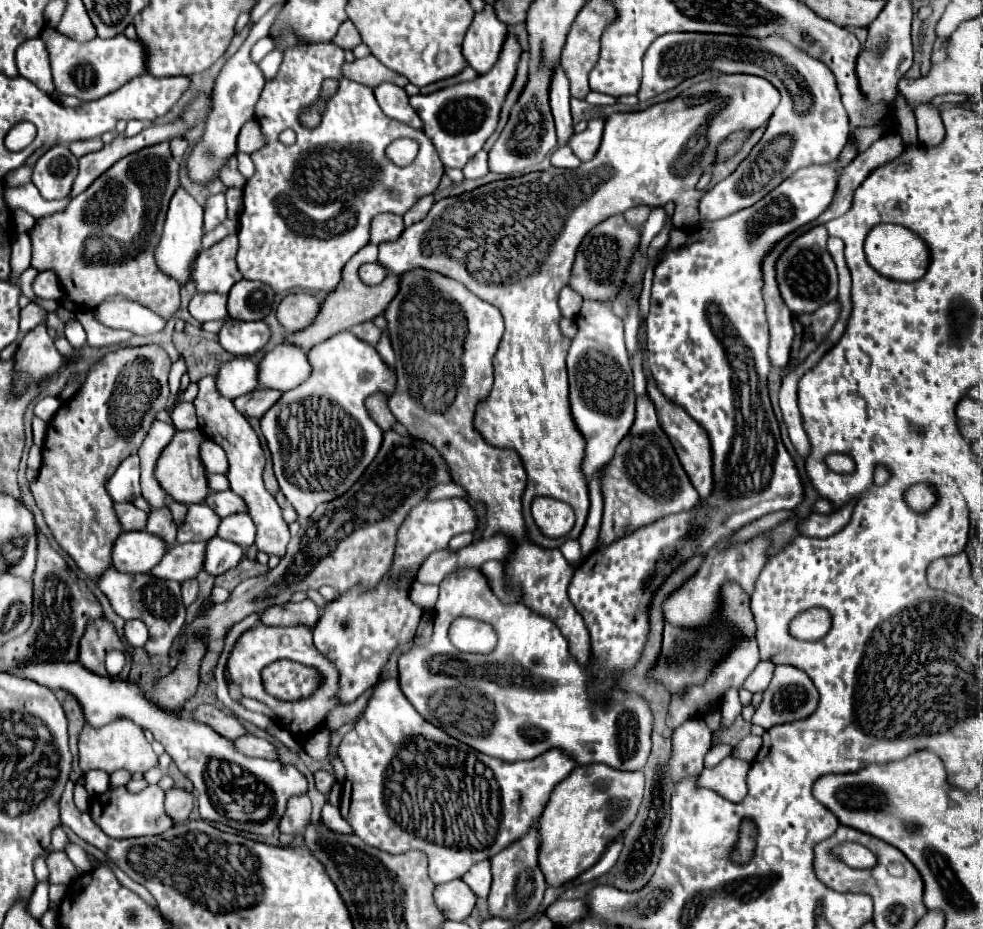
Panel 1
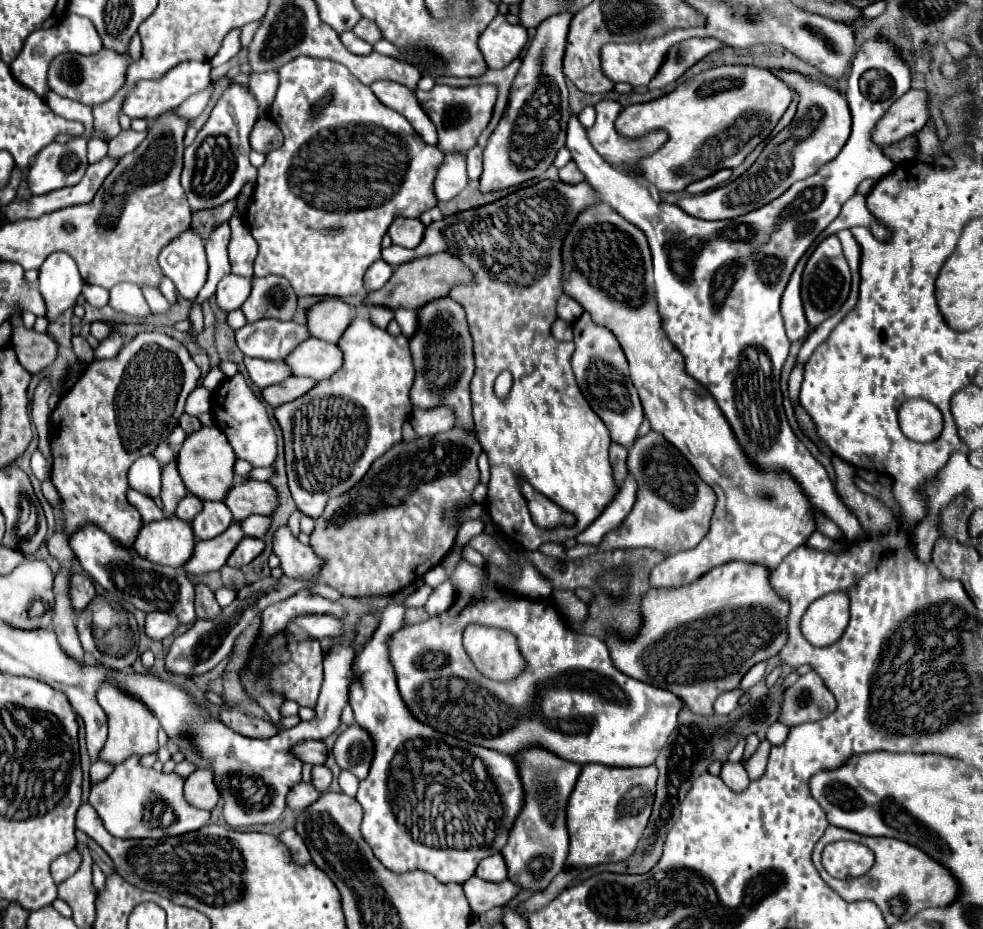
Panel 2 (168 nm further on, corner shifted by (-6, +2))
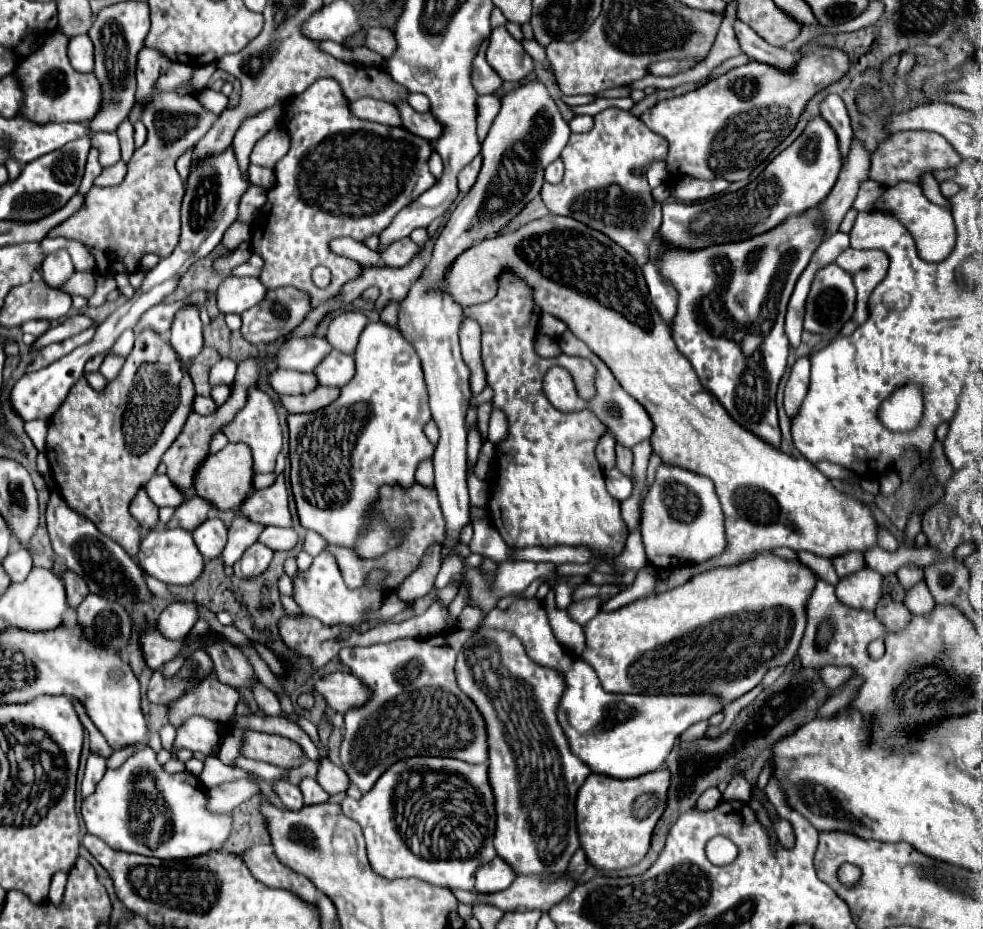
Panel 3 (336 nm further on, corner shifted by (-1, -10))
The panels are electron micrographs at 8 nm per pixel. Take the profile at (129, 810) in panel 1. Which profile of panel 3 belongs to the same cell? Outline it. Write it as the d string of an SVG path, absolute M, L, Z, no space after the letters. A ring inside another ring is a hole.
M149 746L139 748L131 758L127 758L119 768L107 770L97 786L97 792L83 802L83 820L87 832L101 838L113 850L153 856L159 860L181 860L195 858L207 852L223 850L231 830L233 814L217 814L207 810L207 792L203 784L199 786L197 776L185 772L169 774L157 762L157 752ZM151 772L155 788L161 798L147 802L145 796L135 794L133 778Z

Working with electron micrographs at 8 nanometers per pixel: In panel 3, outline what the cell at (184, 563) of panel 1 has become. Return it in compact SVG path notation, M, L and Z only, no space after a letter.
M235 510L235 518L231 522L231 528L229 528L229 542L227 542L227 546L225 546L223 554L221 554L225 566L235 564L241 558L241 554L251 544L257 542L259 532L263 532L263 528L265 528L263 524L253 522L247 516L243 516L239 510Z

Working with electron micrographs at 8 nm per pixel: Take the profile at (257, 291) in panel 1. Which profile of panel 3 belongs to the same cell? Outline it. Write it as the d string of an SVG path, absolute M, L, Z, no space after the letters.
M275 288L275 290L269 290L265 300L259 302L255 308L243 312L243 326L241 326L241 334L245 340L249 340L251 344L255 346L265 346L269 342L275 342L279 340L281 336L289 334L291 330L295 330L303 320L305 316L311 312L311 300L307 296L307 292L299 292L297 288Z

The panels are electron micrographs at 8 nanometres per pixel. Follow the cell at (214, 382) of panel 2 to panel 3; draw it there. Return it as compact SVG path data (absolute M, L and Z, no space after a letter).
M221 358L213 368L211 368L211 386L219 384L219 382L227 382L231 384L233 378L235 378L235 370L237 370L237 364L231 360L231 358Z

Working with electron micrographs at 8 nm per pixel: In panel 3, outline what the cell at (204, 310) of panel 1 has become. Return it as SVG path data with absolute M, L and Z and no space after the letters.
M229 276L217 288L217 304L223 314L241 314L263 300L267 288L259 278L237 278Z

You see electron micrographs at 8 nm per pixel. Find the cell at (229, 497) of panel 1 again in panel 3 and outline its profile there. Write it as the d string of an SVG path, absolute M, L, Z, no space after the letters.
M283 473L277 477L277 482L263 490L253 490L249 498L239 506L243 514L255 522L261 522L265 526L281 526L291 528L291 512L289 512L289 494L285 486Z

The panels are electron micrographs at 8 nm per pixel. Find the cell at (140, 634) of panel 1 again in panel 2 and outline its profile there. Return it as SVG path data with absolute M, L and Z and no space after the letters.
M152 612L146 616L146 636L150 636L150 640L164 640L166 636L170 636L176 628L178 628L178 620L166 612Z

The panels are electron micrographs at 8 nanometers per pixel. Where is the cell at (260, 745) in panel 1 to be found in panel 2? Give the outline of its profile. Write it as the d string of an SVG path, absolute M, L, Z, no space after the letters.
M302 740L296 742L290 752L302 760L302 762L310 762L310 764L324 764L326 760L326 746L318 740Z

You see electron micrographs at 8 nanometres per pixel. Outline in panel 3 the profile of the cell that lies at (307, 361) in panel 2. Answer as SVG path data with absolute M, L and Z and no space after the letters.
M333 350L315 370L315 376L319 378L321 386L343 386L355 376L355 358L349 354L343 354L339 350Z

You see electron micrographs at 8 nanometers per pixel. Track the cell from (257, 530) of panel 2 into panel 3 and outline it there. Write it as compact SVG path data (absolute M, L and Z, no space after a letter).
M267 526L263 534L259 536L259 542L269 546L271 550L283 550L289 552L297 546L299 536L293 528L277 528L277 526Z

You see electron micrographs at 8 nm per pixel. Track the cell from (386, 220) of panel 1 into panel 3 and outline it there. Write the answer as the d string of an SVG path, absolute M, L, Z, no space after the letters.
M405 238L405 240L397 240L391 244L391 248L387 248L383 254L381 254L381 260L385 266L391 266L391 268L401 268L405 264L409 264L409 260L419 252L419 246L411 240L411 238Z

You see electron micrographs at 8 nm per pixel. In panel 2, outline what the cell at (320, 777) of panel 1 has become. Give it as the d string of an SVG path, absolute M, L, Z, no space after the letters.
M320 764L320 766L312 768L312 784L318 792L326 792L330 782L332 782L332 772L326 766Z

